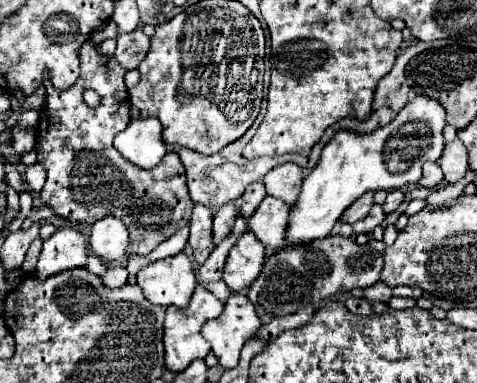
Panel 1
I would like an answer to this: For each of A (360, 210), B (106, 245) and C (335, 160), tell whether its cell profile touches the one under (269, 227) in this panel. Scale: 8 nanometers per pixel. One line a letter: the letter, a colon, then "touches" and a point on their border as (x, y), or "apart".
A: apart
B: apart
C: touches (285, 228)

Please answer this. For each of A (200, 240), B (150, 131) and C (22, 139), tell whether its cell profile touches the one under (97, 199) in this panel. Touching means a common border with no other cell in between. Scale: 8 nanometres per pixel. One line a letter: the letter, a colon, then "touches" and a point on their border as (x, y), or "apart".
A: touches (191, 213)
B: touches (128, 159)
C: touches (36, 136)

